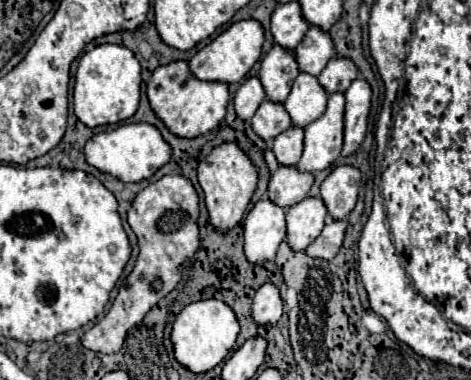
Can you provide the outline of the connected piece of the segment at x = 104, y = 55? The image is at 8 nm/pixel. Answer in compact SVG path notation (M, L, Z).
M114 43L98 45L80 57L74 83L74 113L88 127L122 123L138 109L140 83L140 63L128 47Z

